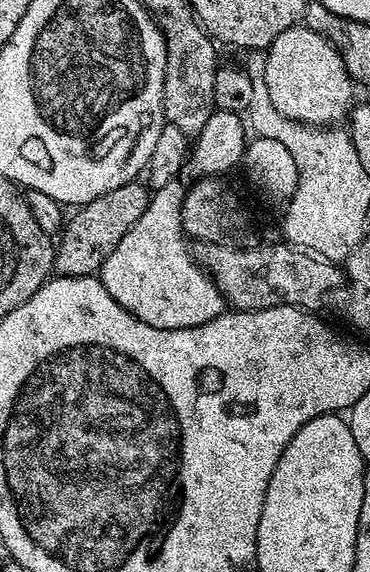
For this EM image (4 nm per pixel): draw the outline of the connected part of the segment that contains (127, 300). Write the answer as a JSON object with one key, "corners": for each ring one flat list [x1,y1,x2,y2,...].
{"corners":[[213,109,210,117,206,117,206,125,202,125,200,132,194,136,194,144,182,165,179,176,166,181,166,185,162,185,162,189,151,192,146,205,146,213,142,213,142,217,138,217,138,221,134,221,130,233,126,233,126,237,122,237,122,241,118,241,114,253,110,253,110,257,106,257,106,261,99,269,98,278,106,287,106,293,110,293,110,297,114,297,114,301,118,301,118,305,122,305,122,309,126,309,131,315,138,317,138,321,146,321,146,325,154,325,154,329,190,329,204,325,206,321,214,321,226,310,223,293,216,288,216,282,197,263,195,254,190,250,190,243,184,234,180,214,186,185,205,177,227,176,227,171,241,166,246,146,244,127,246,131,246,123,241,116]]}

